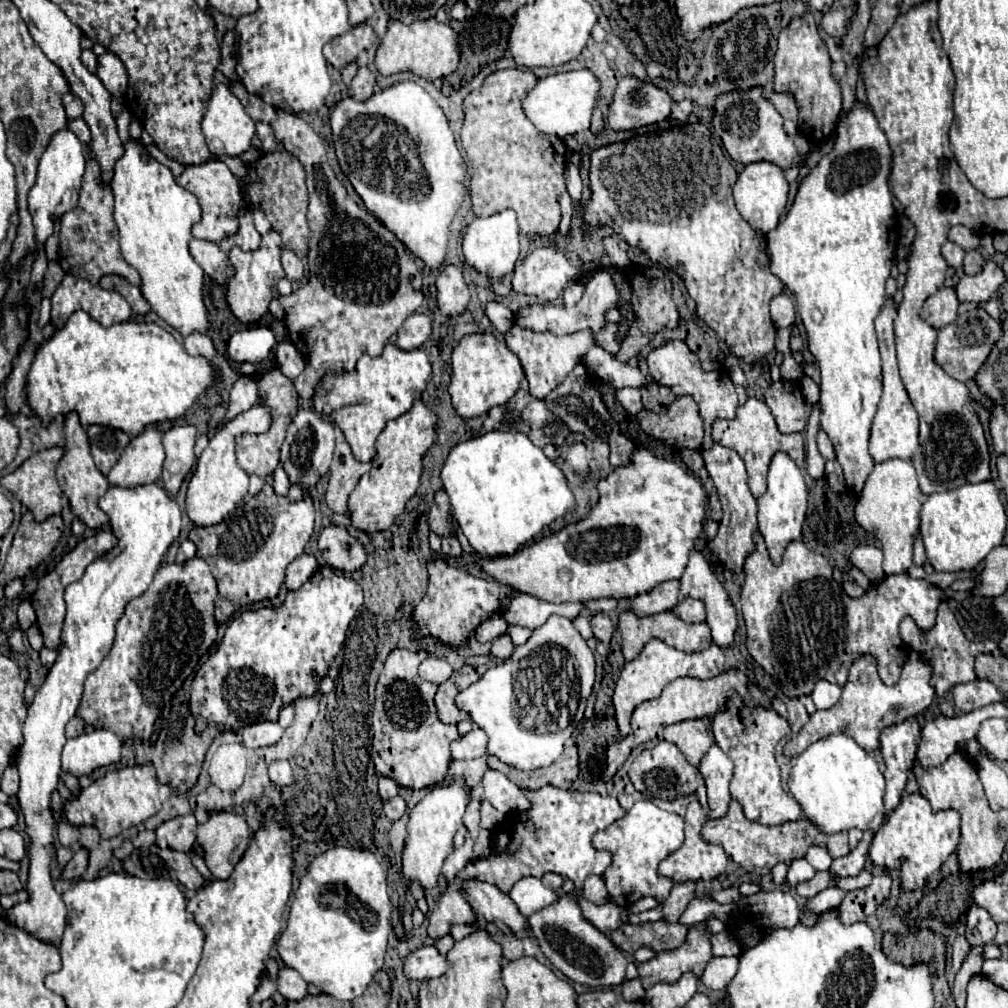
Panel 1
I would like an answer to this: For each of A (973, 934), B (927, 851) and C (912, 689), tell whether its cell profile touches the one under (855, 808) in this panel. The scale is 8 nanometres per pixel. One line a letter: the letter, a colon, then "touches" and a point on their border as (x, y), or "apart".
A: apart
B: touches (882, 824)
C: touches (837, 733)

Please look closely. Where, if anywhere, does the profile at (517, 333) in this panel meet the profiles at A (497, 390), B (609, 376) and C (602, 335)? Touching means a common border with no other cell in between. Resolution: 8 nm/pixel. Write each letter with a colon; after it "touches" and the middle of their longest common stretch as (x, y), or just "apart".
A: touches (516, 355)
B: touches (586, 352)
C: touches (555, 333)

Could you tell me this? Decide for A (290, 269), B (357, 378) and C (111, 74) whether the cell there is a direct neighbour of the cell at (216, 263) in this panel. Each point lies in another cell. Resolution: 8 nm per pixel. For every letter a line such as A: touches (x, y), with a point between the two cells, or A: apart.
A: apart
B: apart
C: apart

